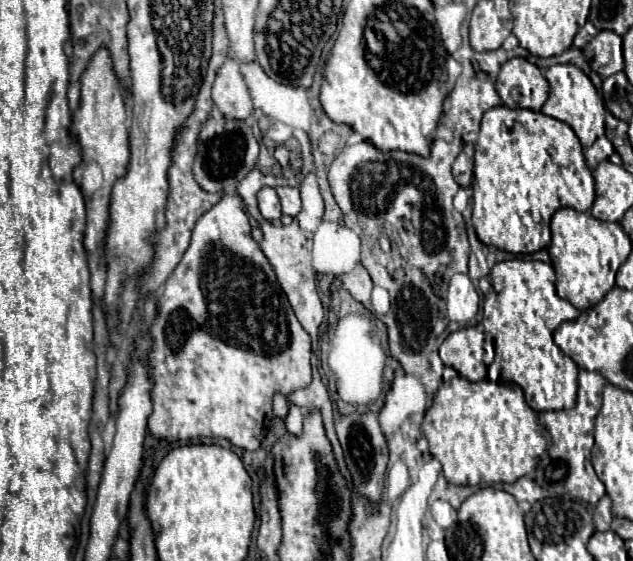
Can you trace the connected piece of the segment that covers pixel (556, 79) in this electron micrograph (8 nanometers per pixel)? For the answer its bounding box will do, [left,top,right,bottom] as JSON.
[541,64,605,148]

